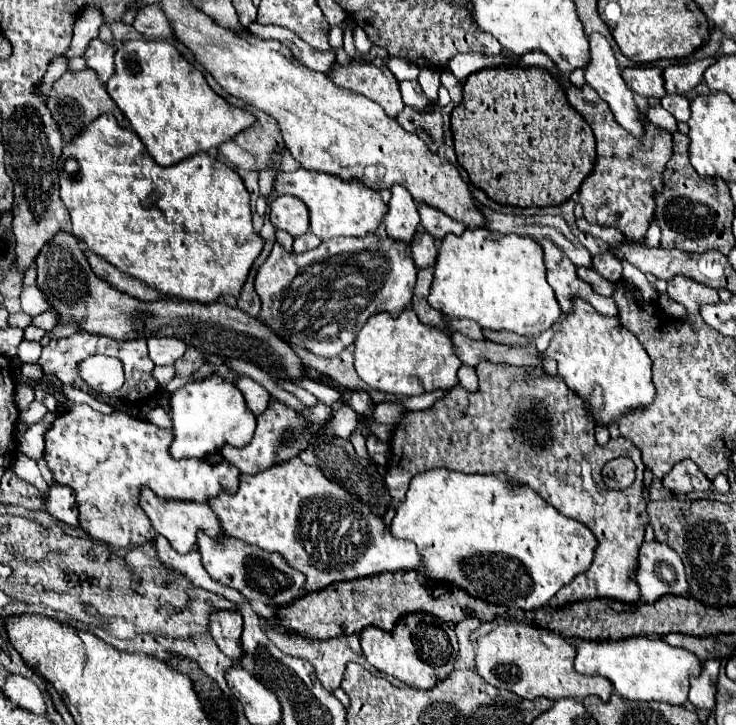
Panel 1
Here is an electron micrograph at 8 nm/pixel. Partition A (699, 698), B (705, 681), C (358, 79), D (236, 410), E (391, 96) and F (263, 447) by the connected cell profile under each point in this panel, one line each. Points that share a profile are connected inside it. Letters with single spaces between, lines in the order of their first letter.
A B
C E
D
F

